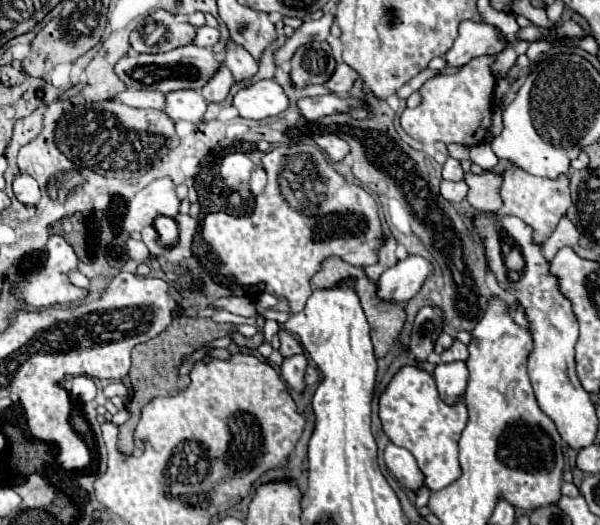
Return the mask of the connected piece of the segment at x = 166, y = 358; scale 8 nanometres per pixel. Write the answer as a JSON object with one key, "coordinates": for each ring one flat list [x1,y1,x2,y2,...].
{"coordinates":[[177,318,175,322,171,322,171,326,163,334,159,334,159,338,153,338,147,344,135,346,133,366,131,366,131,372,129,372,129,378,135,386,135,394,129,402,131,418,119,428,119,450,123,454,131,454,135,450,133,432,135,432,135,426,139,422,141,408,145,404,149,404,153,398,173,394,177,388,183,388,187,384,185,378,177,376,179,374,179,364,177,362,183,362,185,356,197,352,201,346,205,346,213,338,223,338,227,334,229,334,229,324,217,324,211,318]]}

